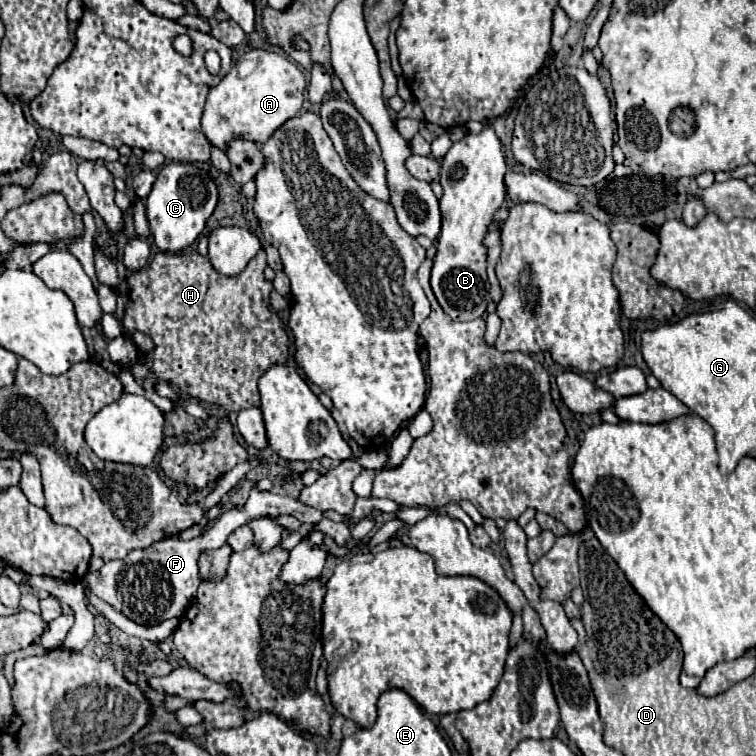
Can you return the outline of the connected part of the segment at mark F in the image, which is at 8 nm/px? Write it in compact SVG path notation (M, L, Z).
M253 486L250 489L248 500L241 510L223 512L215 524L203 532L201 536L181 542L173 538L165 538L161 542L155 542L153 546L145 550L133 550L123 560L111 560L105 562L97 572L87 572L83 582L87 580L87 588L101 598L103 602L111 604L115 610L123 612L127 618L135 620L137 624L159 624L169 618L179 618L185 614L185 610L195 600L197 588L201 584L197 562L201 552L221 548L225 544L225 538L239 526L243 526L250 518L261 518L269 514L271 518L281 514L291 514L303 524L317 524L323 518L323 512L301 504L295 498L279 496L273 492L257 491Z

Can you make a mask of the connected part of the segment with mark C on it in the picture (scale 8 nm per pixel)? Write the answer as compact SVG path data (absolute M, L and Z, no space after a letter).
M181 162L165 164L159 170L153 190L149 192L145 202L149 230L153 234L157 248L161 252L181 252L187 246L191 246L205 230L205 222L213 214L215 206L217 206L217 188L213 180L207 176L207 172L195 168L193 164Z

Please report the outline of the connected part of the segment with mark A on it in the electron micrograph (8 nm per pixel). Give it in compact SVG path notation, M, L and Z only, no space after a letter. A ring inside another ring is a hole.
M251 50L243 54L231 72L215 86L205 104L203 112L203 134L211 146L227 150L231 140L255 140L267 142L273 132L283 126L289 118L295 118L301 110L305 94L305 76L303 72L287 58L267 52Z

